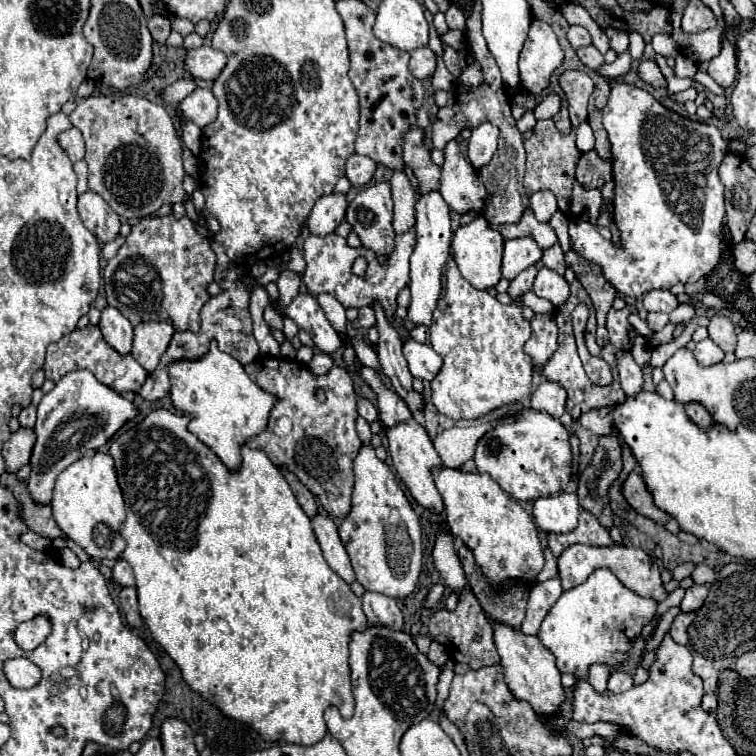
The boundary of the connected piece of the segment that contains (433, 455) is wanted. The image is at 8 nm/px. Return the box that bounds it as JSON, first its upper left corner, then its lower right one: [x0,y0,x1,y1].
[383,417,443,513]

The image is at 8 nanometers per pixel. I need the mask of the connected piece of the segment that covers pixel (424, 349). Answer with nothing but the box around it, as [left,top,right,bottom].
[403,339,443,381]

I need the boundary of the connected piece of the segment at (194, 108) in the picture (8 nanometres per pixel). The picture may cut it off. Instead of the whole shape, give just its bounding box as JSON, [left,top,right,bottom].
[179,87,217,127]

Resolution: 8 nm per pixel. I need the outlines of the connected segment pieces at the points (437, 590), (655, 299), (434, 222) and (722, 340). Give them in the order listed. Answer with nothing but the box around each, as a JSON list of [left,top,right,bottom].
[[425,584,444,609],[643,289,679,313],[409,191,451,325],[709,315,737,353]]

